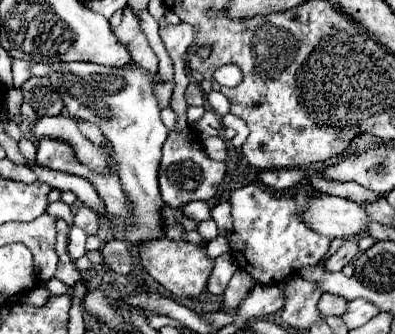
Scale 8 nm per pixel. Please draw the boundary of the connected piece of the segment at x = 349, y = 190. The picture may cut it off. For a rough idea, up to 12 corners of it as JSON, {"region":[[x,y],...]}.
{"region":[[317,172],[309,182],[323,194],[363,202],[379,196],[355,182],[329,182]]}

